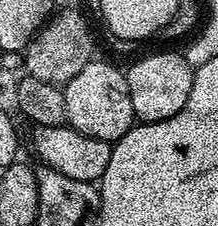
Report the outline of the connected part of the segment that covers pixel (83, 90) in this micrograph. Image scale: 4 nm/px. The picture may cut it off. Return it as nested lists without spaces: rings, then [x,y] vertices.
[[[92,61],[85,65],[81,73],[63,87],[63,96],[67,123],[83,135],[114,144],[116,139],[129,133],[129,129],[137,122],[133,113],[133,101],[129,101],[126,74],[122,70],[118,71],[111,63]]]

